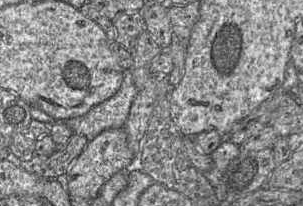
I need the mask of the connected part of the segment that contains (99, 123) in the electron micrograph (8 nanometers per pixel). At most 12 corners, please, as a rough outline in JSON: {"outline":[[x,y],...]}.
{"outline":[[125,71],[118,91],[65,123],[88,141],[123,128],[138,90]]}

